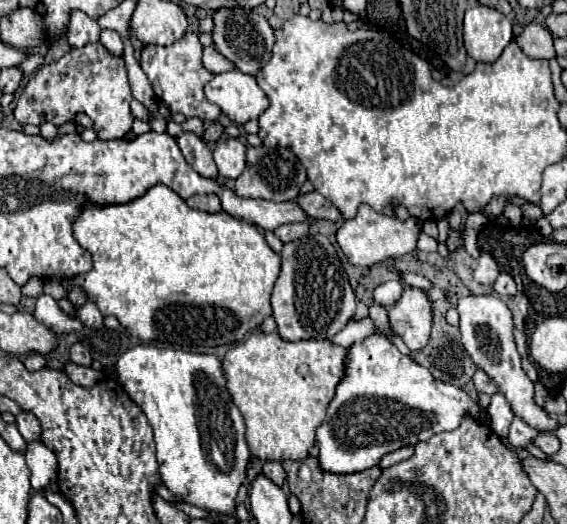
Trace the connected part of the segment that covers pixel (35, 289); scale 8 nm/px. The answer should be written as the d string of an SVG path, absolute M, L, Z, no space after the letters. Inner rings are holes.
M31 276L31 278L27 280L27 284L25 284L21 290L23 290L25 296L33 296L33 298L37 298L37 296L43 294L43 280L41 280L39 276Z

